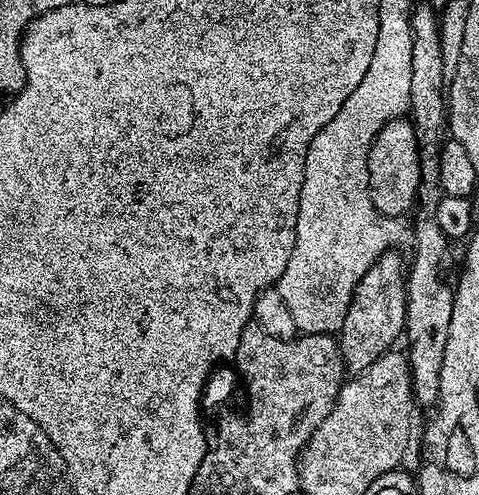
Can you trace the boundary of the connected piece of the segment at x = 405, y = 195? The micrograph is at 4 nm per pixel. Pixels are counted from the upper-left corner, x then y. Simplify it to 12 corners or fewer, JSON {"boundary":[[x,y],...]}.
{"boundary":[[392,118],[367,156],[371,204],[404,219],[421,183],[417,137]]}

